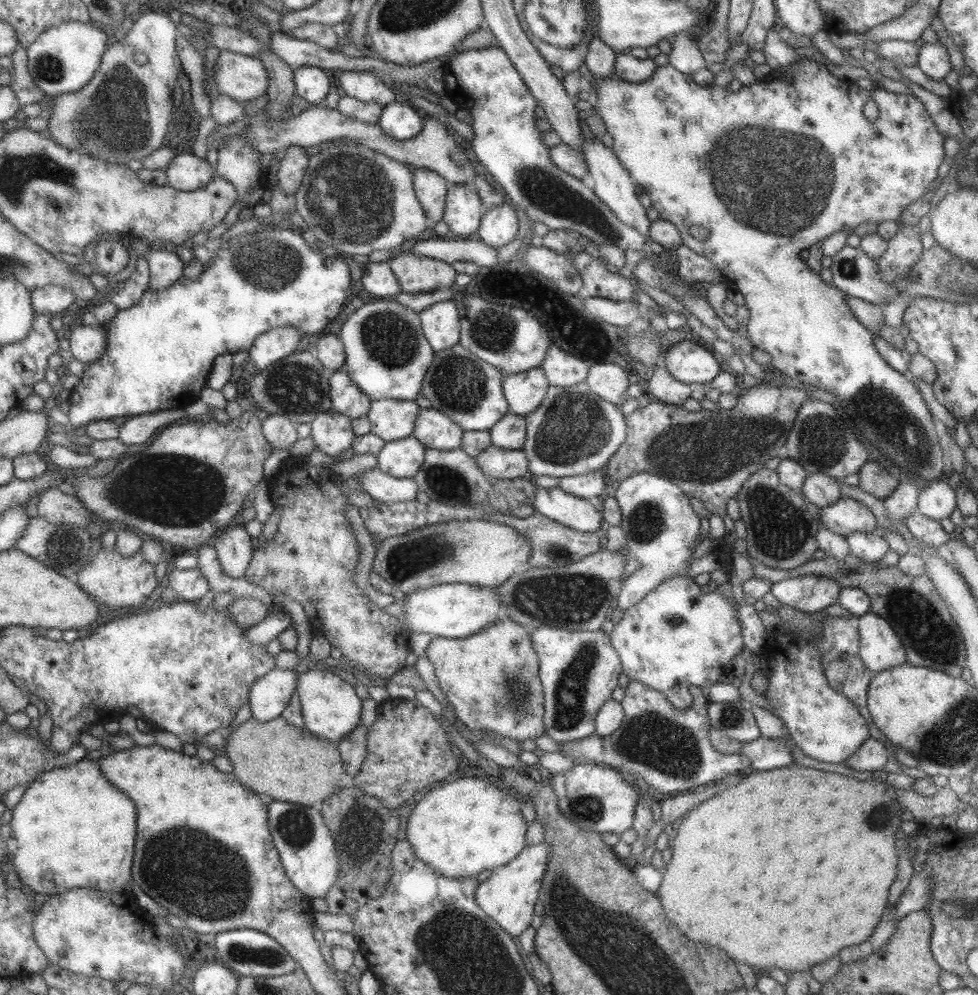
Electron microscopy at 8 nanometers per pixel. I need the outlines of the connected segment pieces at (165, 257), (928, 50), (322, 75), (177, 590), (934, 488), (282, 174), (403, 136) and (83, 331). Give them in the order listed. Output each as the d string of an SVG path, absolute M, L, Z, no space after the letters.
M153 249L146 256L150 274L148 288L156 290L167 288L182 278L184 264L173 252Z
M940 41L933 44L923 42L918 49L916 65L925 75L938 82L941 82L947 72L952 70L948 50Z
M298 66L293 71L293 82L298 98L318 106L334 84L333 74L316 66Z
M197 568L173 569L167 575L168 587L173 590L178 600L195 601L208 591L208 584Z
M935 478L920 488L916 510L921 516L939 521L956 508L956 494L942 478Z
M291 145L280 153L277 186L285 196L294 196L301 186L308 164L308 157L302 146Z
M394 100L382 108L376 123L387 136L397 140L407 140L421 130L422 115L423 113L411 104Z
M71 324L70 335L68 336L69 354L83 363L91 363L97 360L106 349L106 332L103 325L82 325Z

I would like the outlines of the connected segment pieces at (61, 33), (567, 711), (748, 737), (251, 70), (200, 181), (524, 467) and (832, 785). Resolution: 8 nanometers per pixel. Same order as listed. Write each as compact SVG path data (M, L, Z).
M77 21L64 22L41 32L26 48L27 70L35 86L49 97L57 93L73 92L85 86L98 70L109 35L93 22Z
M539 627L532 630L529 637L539 660L539 681L544 694L542 734L556 743L592 735L597 712L611 699L621 674L620 659L611 647L609 636L600 630Z
M739 699L730 702L713 702L707 706L710 726L722 730L729 738L742 743L751 742L760 736L750 710L745 710Z
M229 50L219 51L215 61L214 73L217 94L225 95L242 104L250 105L255 98L266 94L268 74L265 65L257 58Z
M190 150L180 151L165 169L168 186L181 192L203 189L216 174L215 167L203 158L197 158Z
M489 445L474 459L483 474L501 480L528 475L528 464L522 450L504 450Z
M792 763L789 768L785 766L777 770L755 771L739 781L737 786L731 786L719 792L721 794L696 804L681 819L681 824L671 843L671 858L655 892L667 918L673 922L677 930L683 936L687 936L687 940L691 942L717 946L719 950L727 952L727 956L733 962L760 968L765 973L769 968L780 968L789 975L809 971L813 965L833 958L842 948L867 940L877 927L888 904L887 886L893 882L896 875L897 856L893 852L893 840L896 844L896 828L901 823L899 816L903 808L894 798L895 788L890 786L890 781L851 780L851 777L845 778L833 772L819 772L807 766L801 765L795 768Z

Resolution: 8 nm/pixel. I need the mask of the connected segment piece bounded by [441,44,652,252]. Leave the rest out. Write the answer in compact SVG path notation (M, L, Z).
M492 44L483 48L461 51L457 56L445 59L441 69L444 95L453 100L459 108L465 108L469 112L471 124L468 125L472 130L472 139L468 143L474 152L474 159L479 161L493 180L503 188L506 202L523 210L533 223L539 222L549 230L573 231L580 236L585 236L595 245L612 245L623 251L631 249L639 252L652 247L643 233L617 220L615 214L579 179L555 168L549 156L550 148L543 142L543 132L539 131L535 125L534 112L538 107L537 103L501 47Z

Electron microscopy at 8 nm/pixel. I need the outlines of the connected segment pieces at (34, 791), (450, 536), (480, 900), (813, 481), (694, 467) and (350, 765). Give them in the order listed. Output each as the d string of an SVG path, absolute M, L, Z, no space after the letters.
M79 759L73 764L39 774L29 788L25 788L19 802L12 808L11 818L8 822L10 836L16 840L16 851L12 858L11 866L17 873L19 882L24 888L29 888L37 894L56 895L72 888L94 888L100 891L128 891L134 885L131 874L131 856L133 856L133 840L135 840L135 805L133 801L121 790L114 788L109 781L103 777L101 768L98 767L96 759Z
M480 518L463 521L449 520L382 539L378 547L374 549L371 571L379 574L385 582L388 582L397 596L411 594L437 584L465 583L497 587L513 575L513 568L521 565L527 567L526 560L529 551L530 546L526 538L515 532L510 526Z
M544 842L523 847L517 856L493 870L490 876L479 883L474 890L475 904L489 919L492 919L501 929L506 930L513 940L517 940L521 932L529 928L533 919L533 906L538 899L538 889L544 875L548 850L549 846L546 846Z
M811 473L806 476L800 490L807 502L817 508L829 506L841 497L837 479L823 473Z
M768 380L757 382L751 387L743 387L730 409L718 406L715 410L701 408L689 411L681 405L665 404L651 399L646 406L638 406L633 412L624 415L625 438L606 462L605 476L608 481L620 481L636 472L645 471L668 478L689 497L699 498L709 514L723 518L726 516L727 500L734 498L745 479L763 467L769 459L782 455L784 442L798 413L798 406L807 400L805 391L816 389L808 385L799 388L776 387Z
M357 723L345 736L338 740L338 751L343 761L345 774L349 777L359 772L359 767L366 755L366 726Z

